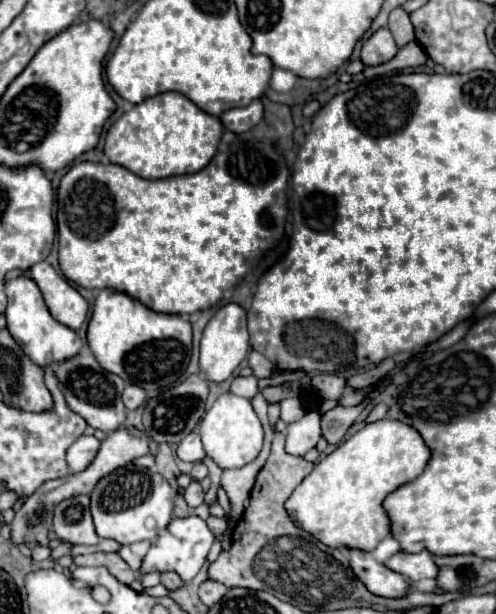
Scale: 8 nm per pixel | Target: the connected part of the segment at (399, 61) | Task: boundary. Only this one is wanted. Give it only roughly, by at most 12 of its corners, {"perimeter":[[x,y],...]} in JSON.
{"perimeter":[[417,41],[407,43],[399,53],[365,73],[381,75],[395,69],[419,67],[427,53]]}

